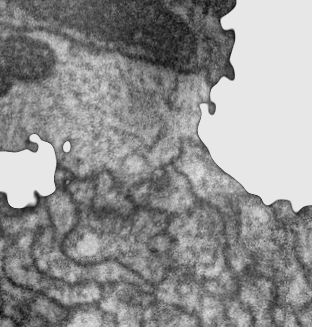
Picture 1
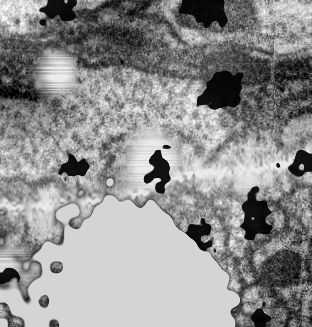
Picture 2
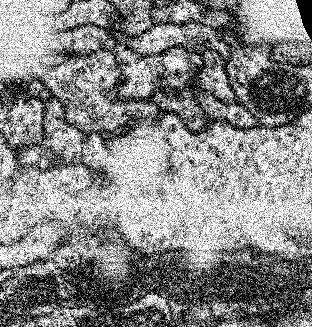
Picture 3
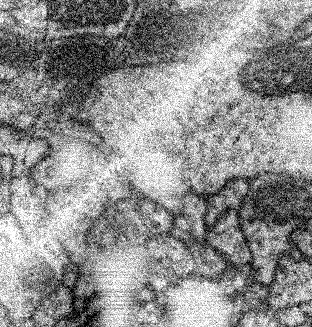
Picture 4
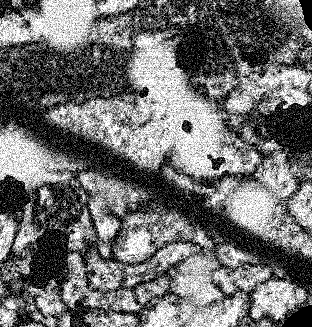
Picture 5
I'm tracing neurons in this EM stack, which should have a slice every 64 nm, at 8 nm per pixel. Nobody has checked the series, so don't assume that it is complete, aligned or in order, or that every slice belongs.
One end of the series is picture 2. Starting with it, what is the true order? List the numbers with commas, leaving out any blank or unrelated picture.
2, 4, 3, 5, 1

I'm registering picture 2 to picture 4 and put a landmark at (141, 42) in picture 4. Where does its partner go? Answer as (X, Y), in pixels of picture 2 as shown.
(163, 49)

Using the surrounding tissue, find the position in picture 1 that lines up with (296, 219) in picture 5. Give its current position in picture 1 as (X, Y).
(293, 252)

